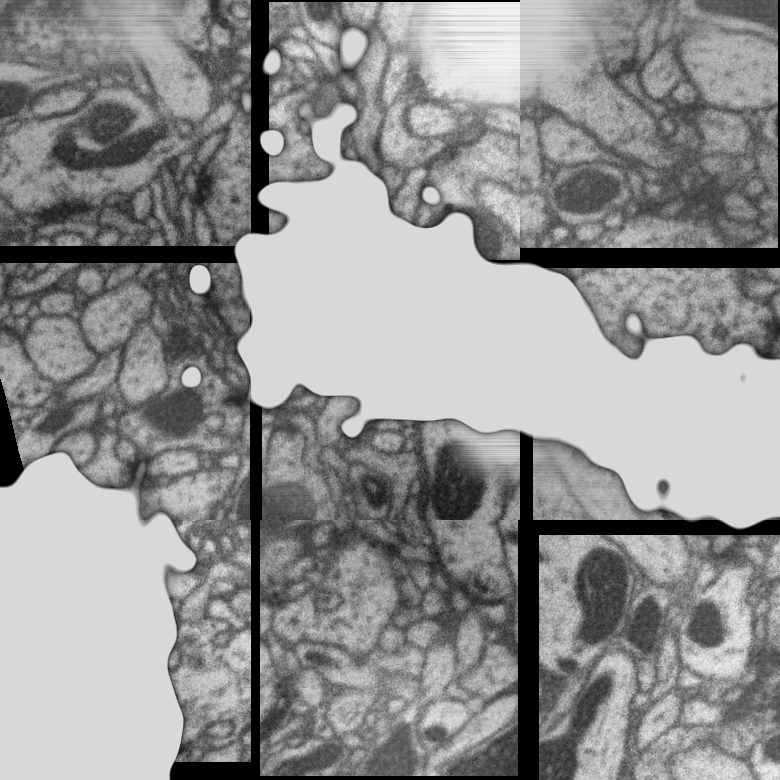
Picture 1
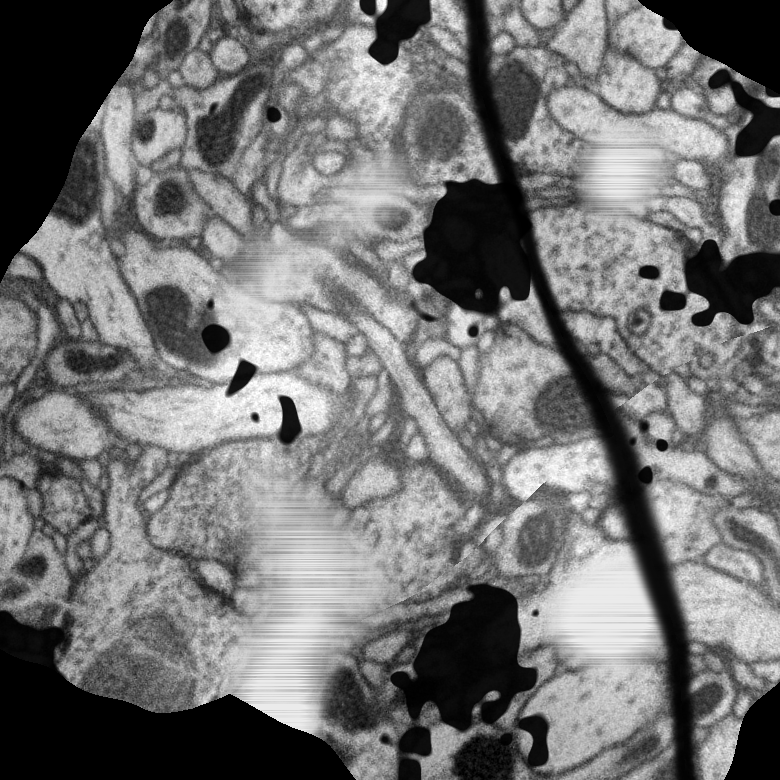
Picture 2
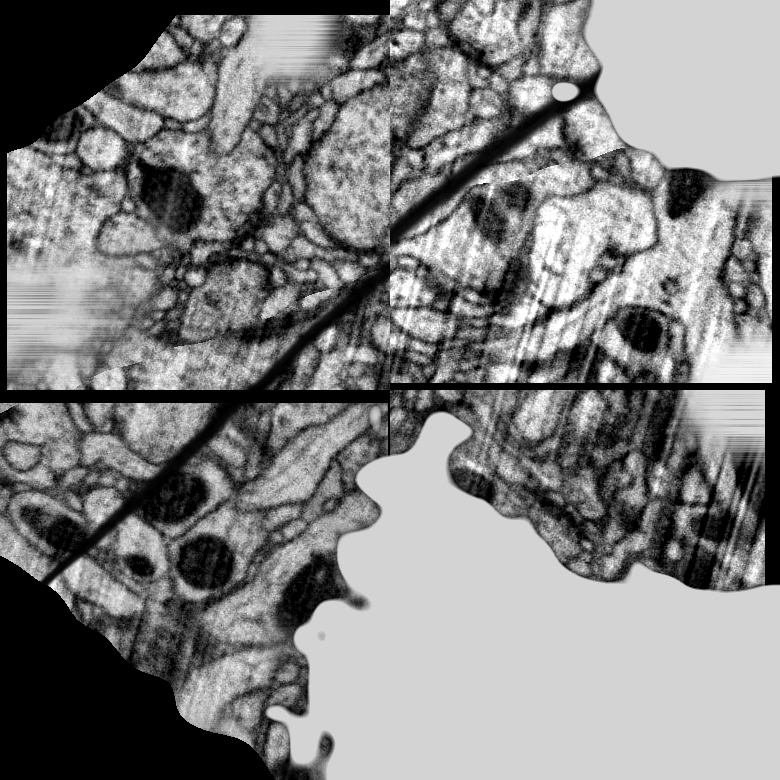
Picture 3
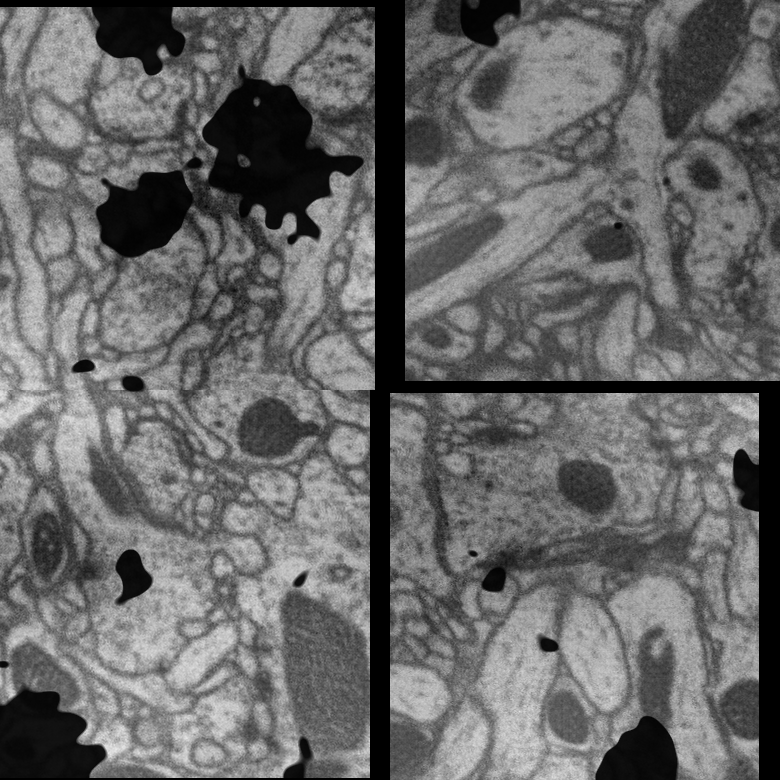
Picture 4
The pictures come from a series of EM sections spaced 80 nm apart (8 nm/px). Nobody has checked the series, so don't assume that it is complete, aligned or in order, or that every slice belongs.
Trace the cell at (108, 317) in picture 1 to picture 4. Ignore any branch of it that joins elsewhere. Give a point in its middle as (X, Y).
(334, 361)

